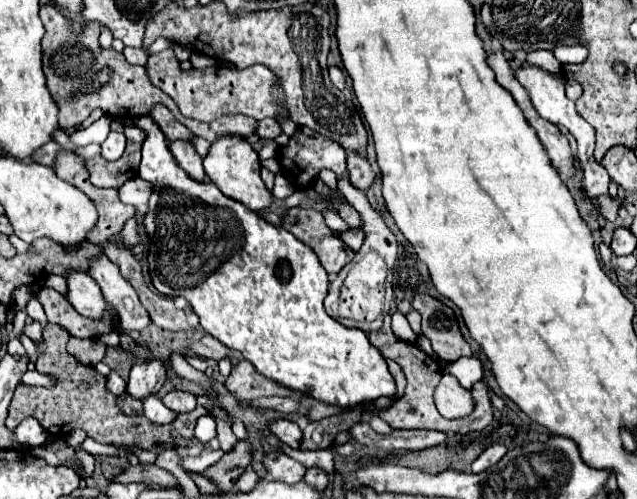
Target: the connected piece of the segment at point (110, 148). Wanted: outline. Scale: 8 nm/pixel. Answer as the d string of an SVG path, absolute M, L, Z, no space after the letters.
M110 131L110 135L106 137L106 141L100 145L100 147L102 147L102 157L108 159L108 161L116 161L118 157L122 157L122 153L124 153L124 145L126 145L126 137L124 137L124 133Z

